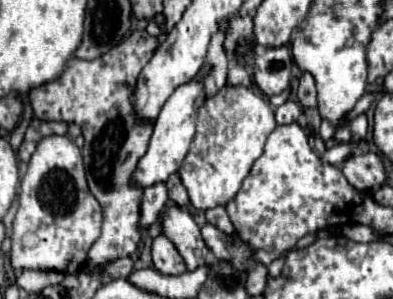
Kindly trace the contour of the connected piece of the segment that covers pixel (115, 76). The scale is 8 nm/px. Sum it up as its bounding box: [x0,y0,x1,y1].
[29,30,159,268]

